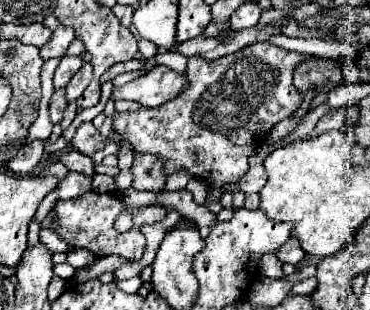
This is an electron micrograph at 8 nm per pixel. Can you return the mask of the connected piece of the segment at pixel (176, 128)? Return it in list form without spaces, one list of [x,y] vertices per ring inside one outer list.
[[[268,42],[250,44],[234,54],[224,58],[206,62],[200,56],[192,56],[188,60],[188,86],[176,98],[168,100],[158,108],[142,108],[138,112],[122,112],[114,118],[114,130],[122,134],[130,146],[138,152],[150,152],[160,156],[166,162],[168,172],[176,172],[184,168],[192,176],[206,178],[210,184],[208,200],[220,200],[220,188],[224,182],[238,182],[248,170],[248,156],[264,142],[268,130],[280,120],[288,118],[302,104],[303,97],[292,84],[294,68],[310,58],[308,54],[288,52],[284,48],[270,46]]]

